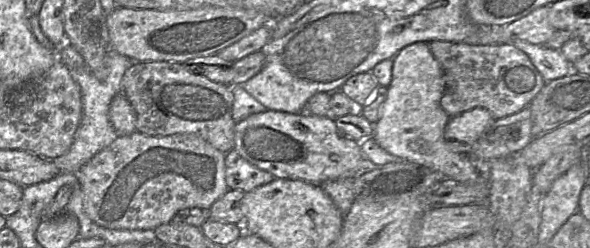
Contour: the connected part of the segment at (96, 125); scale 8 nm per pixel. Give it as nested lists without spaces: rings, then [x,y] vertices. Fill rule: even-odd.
[[[111,49],[105,58],[109,75],[104,81],[99,81],[88,68],[70,69],[71,76],[79,85],[82,93],[82,119],[68,152],[52,159],[60,173],[76,173],[94,155],[107,147],[111,131],[114,130],[109,120],[109,106],[113,97],[122,91],[123,76],[134,65],[134,62],[139,61],[132,60]]]

